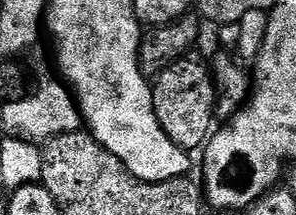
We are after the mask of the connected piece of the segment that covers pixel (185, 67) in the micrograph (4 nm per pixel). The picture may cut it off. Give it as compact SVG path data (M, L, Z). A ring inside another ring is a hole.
M186 57L172 63L156 76L152 84L153 108L159 125L165 130L167 137L171 137L171 141L186 153L193 153L196 147L197 150L204 148L214 130L217 106L217 85L213 82L212 70L193 58Z

